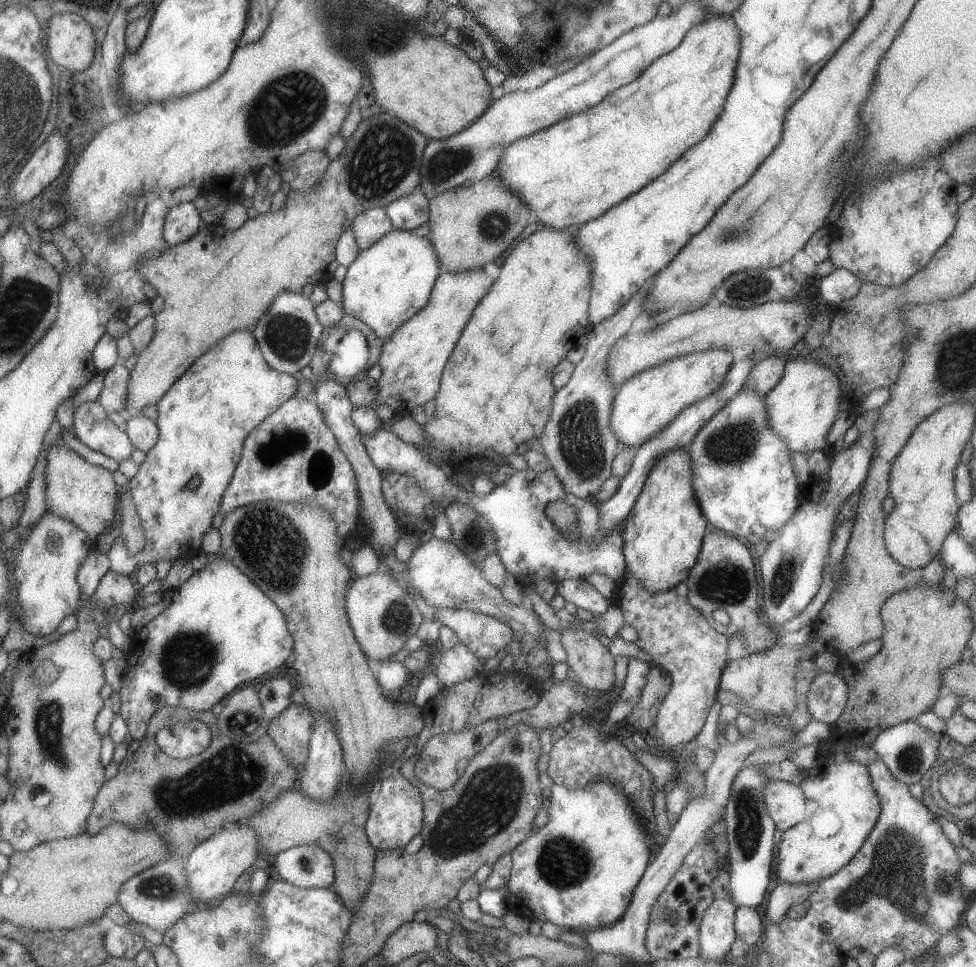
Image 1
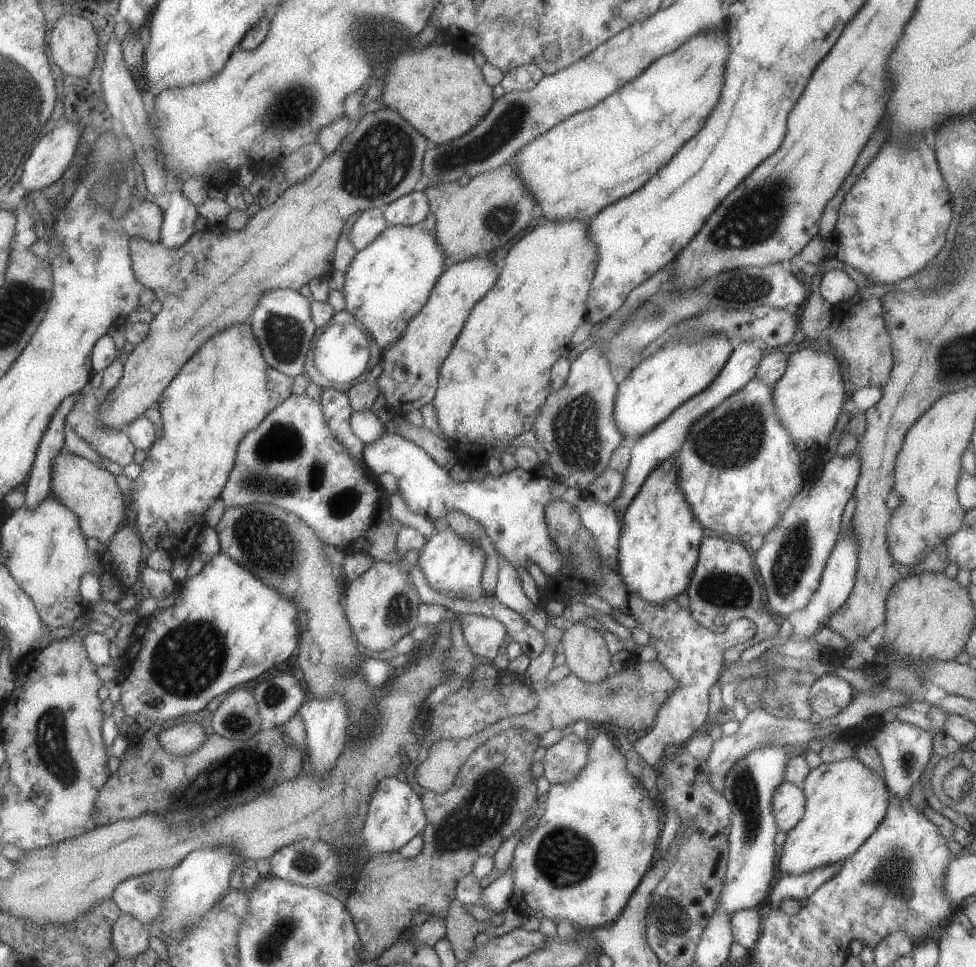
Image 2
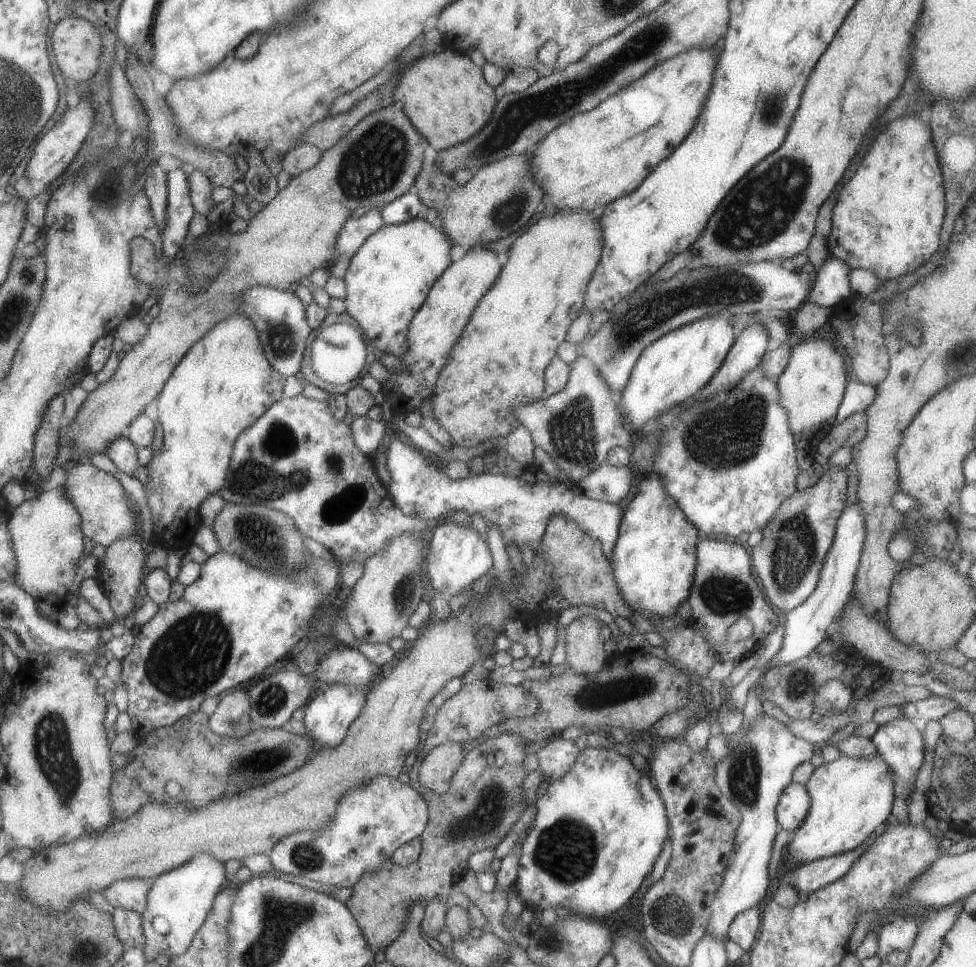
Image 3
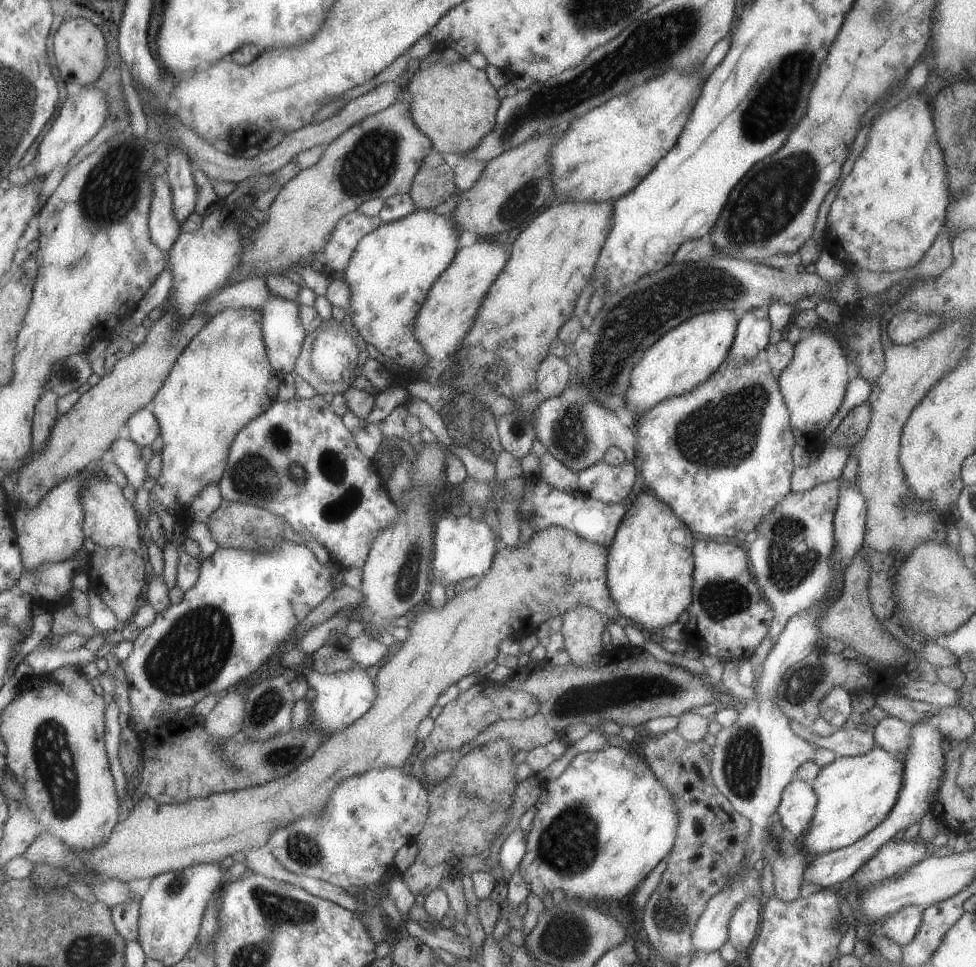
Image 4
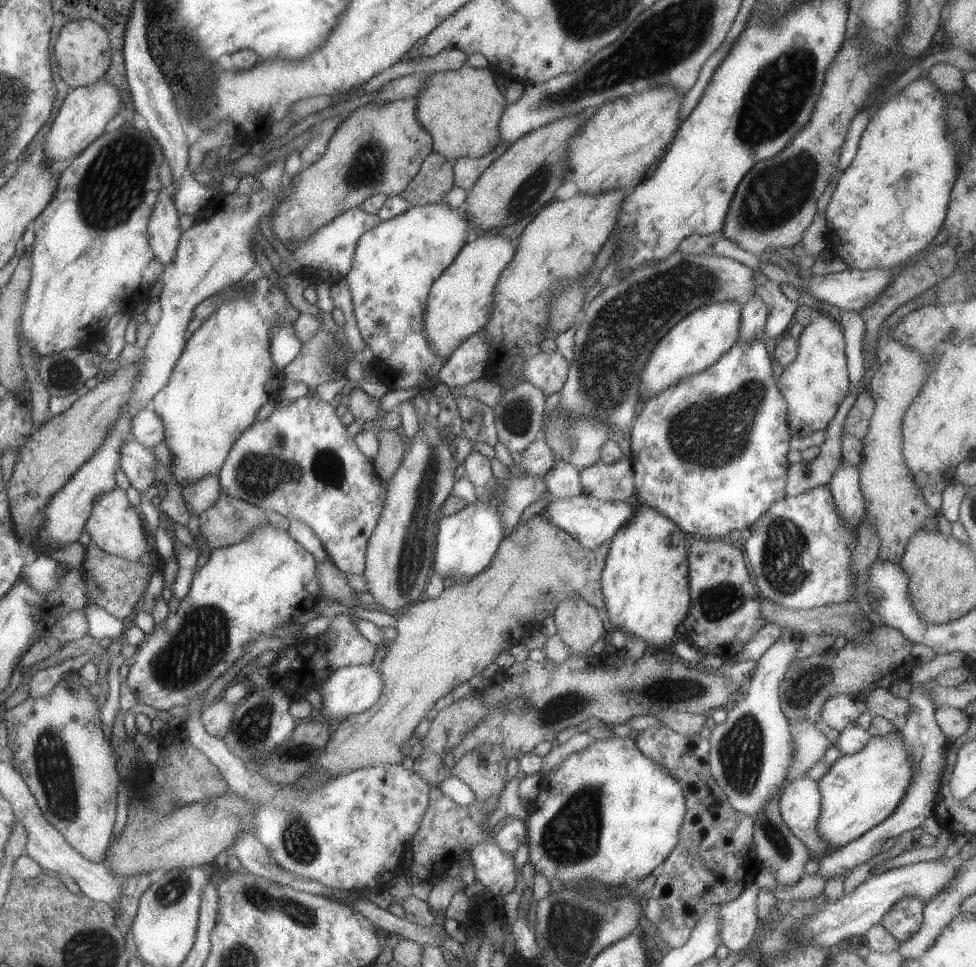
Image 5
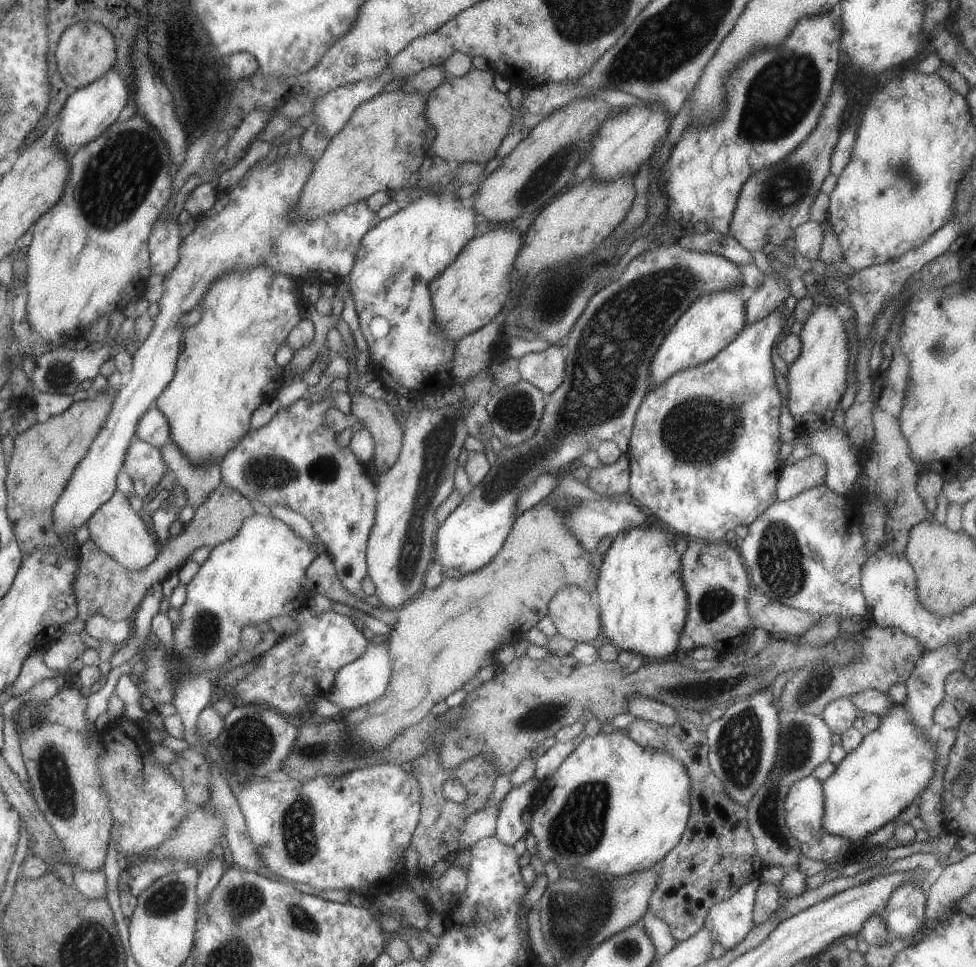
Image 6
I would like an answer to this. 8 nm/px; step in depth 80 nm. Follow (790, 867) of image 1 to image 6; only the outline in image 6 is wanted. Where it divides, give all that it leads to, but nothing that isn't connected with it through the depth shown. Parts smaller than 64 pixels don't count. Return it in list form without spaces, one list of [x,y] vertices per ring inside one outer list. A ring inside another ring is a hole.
[[[893,703],[890,706],[890,709],[887,711],[886,715],[883,715],[880,718],[880,725],[875,731],[871,731],[868,733],[863,733],[863,740],[859,743],[859,746],[855,747],[855,750],[846,753],[843,757],[843,760],[835,765],[836,769],[827,777],[825,780],[820,781],[822,786],[823,793],[823,816],[822,816],[822,827],[823,830],[826,830],[830,835],[840,836],[846,838],[851,844],[855,844],[856,842],[861,841],[867,835],[874,833],[875,830],[881,828],[884,824],[887,824],[891,819],[895,819],[907,806],[911,806],[917,798],[921,797],[921,792],[927,787],[928,782],[933,776],[933,765],[936,756],[939,756],[940,749],[934,748],[935,740],[931,740],[931,738],[926,739],[922,735],[922,731],[919,731],[908,718],[906,714],[906,710],[904,706],[901,704]]]

